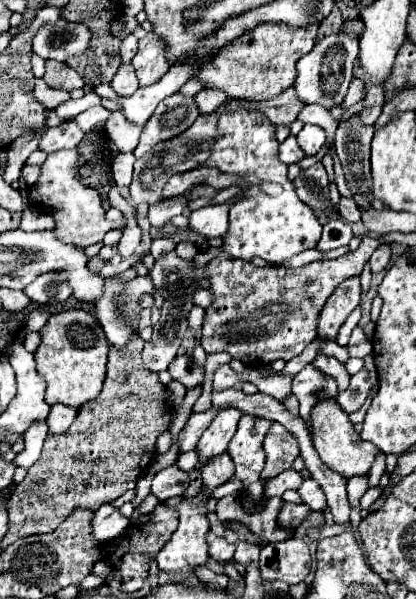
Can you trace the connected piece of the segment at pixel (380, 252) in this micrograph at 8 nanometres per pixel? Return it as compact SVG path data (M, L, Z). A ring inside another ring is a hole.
M381 244L375 252L373 252L373 256L371 256L371 272L375 274L375 272L381 272L381 270L385 270L387 268L387 264L389 264L389 260L391 260L391 248L389 248L389 244Z

